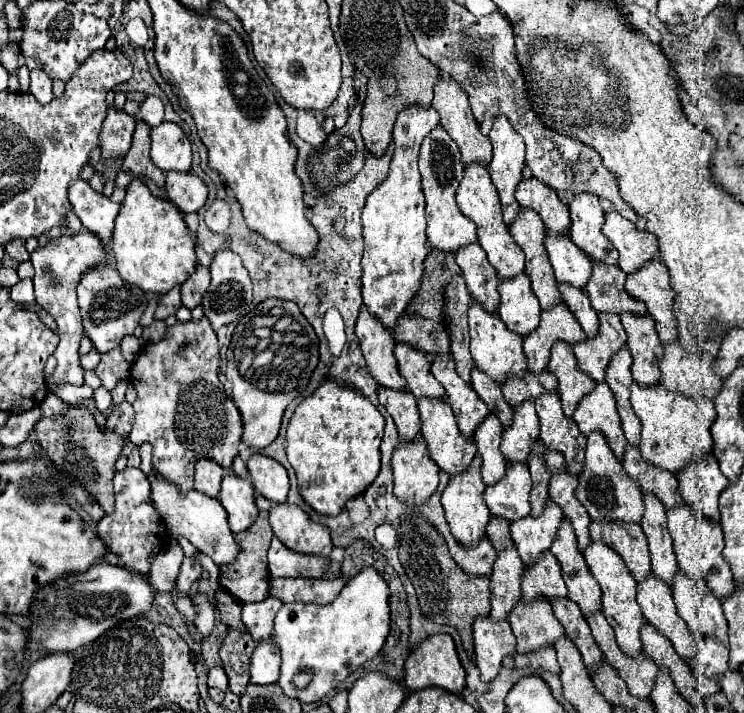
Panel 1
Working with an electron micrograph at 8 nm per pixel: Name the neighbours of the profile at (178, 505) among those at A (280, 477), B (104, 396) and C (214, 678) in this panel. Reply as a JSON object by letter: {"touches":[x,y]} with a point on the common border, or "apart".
{"A":"apart","B":"apart","C":"apart"}

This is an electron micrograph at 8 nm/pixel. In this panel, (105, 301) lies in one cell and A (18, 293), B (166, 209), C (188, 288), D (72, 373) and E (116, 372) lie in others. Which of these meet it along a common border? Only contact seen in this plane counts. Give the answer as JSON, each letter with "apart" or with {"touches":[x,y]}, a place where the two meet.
{"A":"apart","B":{"touches":[123,278]},"C":"apart","D":{"touches":[76,293]},"E":{"touches":[110,349]}}

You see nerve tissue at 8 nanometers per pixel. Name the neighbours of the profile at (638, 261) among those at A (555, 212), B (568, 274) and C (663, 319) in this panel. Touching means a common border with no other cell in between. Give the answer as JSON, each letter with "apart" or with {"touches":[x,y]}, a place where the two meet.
{"A":"apart","B":"apart","C":{"touches":[642,267]}}

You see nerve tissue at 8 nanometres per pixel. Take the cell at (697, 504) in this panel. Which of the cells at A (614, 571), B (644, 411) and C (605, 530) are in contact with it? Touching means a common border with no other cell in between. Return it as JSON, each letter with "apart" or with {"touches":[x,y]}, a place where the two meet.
{"A":"apart","B":{"touches":[693,460]},"C":"apart"}

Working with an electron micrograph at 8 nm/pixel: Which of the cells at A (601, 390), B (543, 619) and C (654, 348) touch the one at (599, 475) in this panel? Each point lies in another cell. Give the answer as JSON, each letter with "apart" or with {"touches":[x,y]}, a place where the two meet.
{"A":{"touches":[607,443]},"B":"apart","C":"apart"}

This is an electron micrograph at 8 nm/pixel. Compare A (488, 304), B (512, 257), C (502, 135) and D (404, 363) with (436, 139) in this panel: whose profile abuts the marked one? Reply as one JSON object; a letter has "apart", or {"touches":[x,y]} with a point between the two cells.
{"A":{"touches":[465,246]},"B":{"touches":[461,211]},"C":"apart","D":"apart"}

